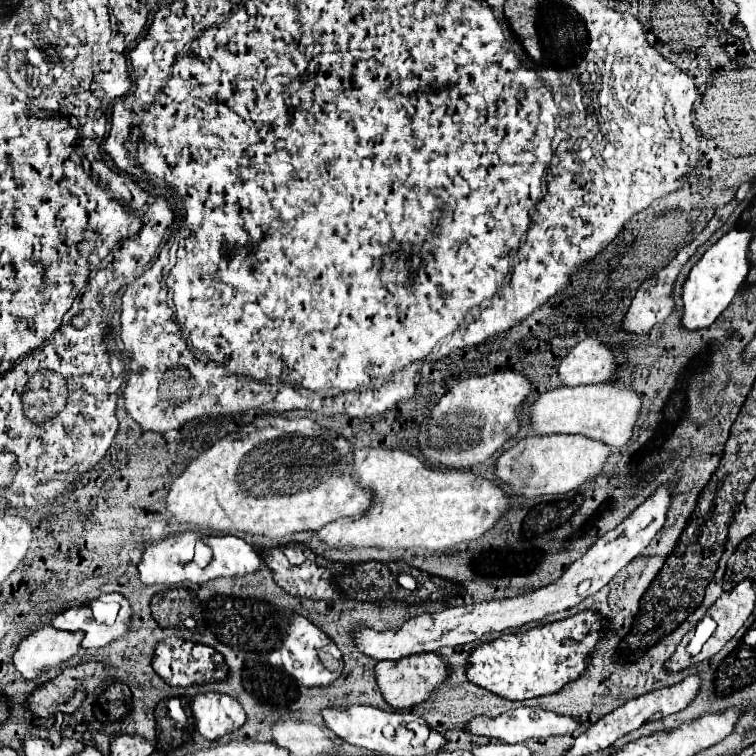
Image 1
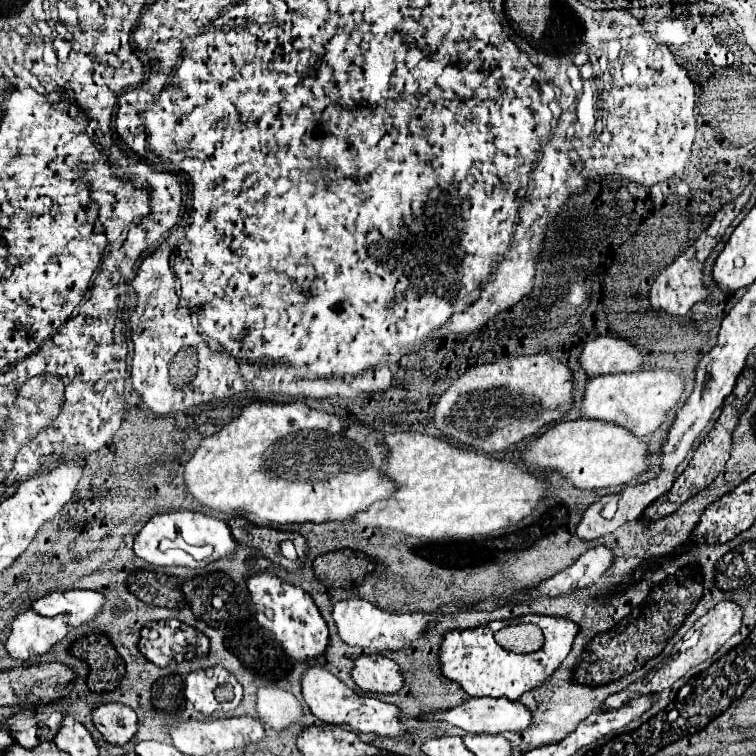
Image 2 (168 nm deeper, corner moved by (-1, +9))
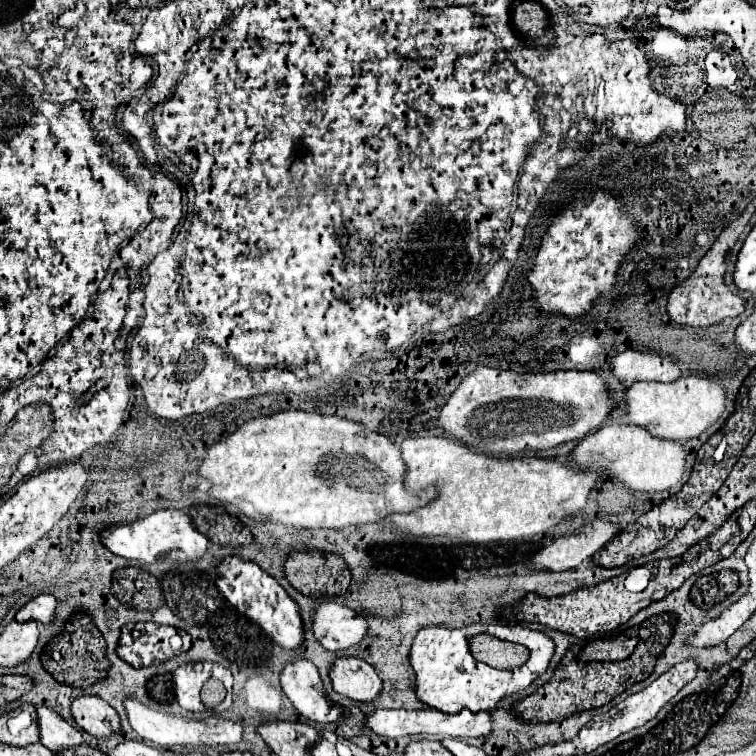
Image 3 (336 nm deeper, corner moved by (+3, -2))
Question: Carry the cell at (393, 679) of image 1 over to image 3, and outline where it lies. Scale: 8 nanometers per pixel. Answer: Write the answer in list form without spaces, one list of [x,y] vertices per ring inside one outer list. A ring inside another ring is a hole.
[[[338,657],[330,665],[328,675],[332,689],[354,701],[372,701],[382,689],[382,681],[376,671],[358,657]]]

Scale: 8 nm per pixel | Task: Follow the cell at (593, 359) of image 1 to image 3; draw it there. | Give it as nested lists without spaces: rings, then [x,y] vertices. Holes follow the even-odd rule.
[[[627,349],[624,353],[612,357],[612,373],[620,381],[636,383],[636,381],[676,381],[684,373],[682,369],[658,355],[658,353],[640,353],[640,351]]]

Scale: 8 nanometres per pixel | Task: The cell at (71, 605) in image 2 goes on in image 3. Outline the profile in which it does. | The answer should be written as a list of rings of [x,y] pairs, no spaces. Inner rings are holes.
[[[38,595],[32,601],[28,601],[22,609],[16,613],[16,621],[38,621],[38,623],[50,623],[54,619],[56,611],[56,599],[52,595]]]

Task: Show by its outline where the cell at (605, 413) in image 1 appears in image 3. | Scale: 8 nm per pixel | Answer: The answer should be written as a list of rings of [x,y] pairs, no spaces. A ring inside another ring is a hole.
[[[682,377],[674,383],[646,381],[634,383],[626,391],[626,421],[646,427],[652,435],[684,441],[700,437],[706,429],[710,429],[720,415],[724,413],[726,391],[720,383],[704,379],[704,377]]]

